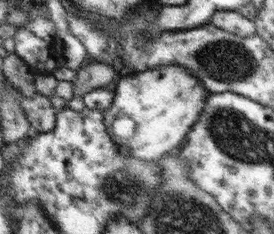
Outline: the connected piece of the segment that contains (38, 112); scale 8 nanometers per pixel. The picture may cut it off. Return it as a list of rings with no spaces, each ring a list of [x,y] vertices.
[[[39,92],[34,95],[34,98],[22,96],[22,105],[35,130],[47,133],[56,129],[59,111],[54,108],[49,96]]]

